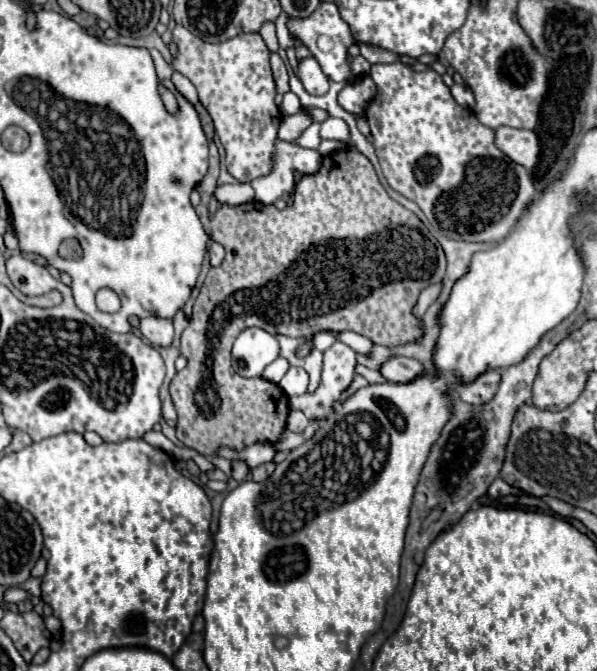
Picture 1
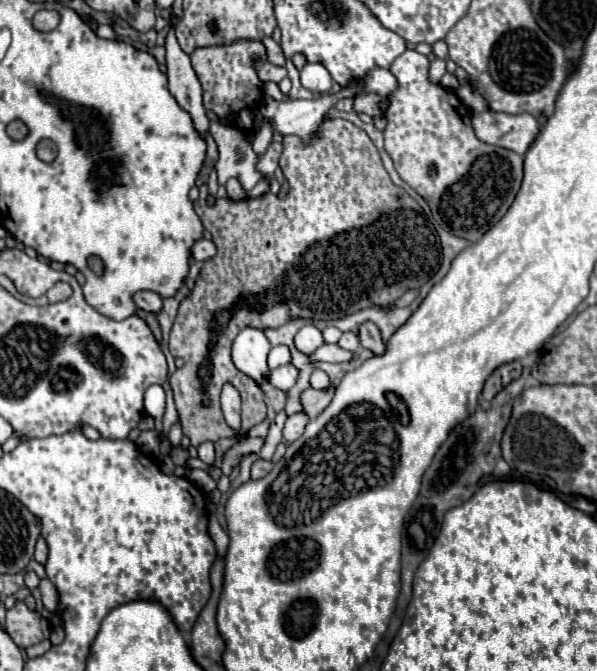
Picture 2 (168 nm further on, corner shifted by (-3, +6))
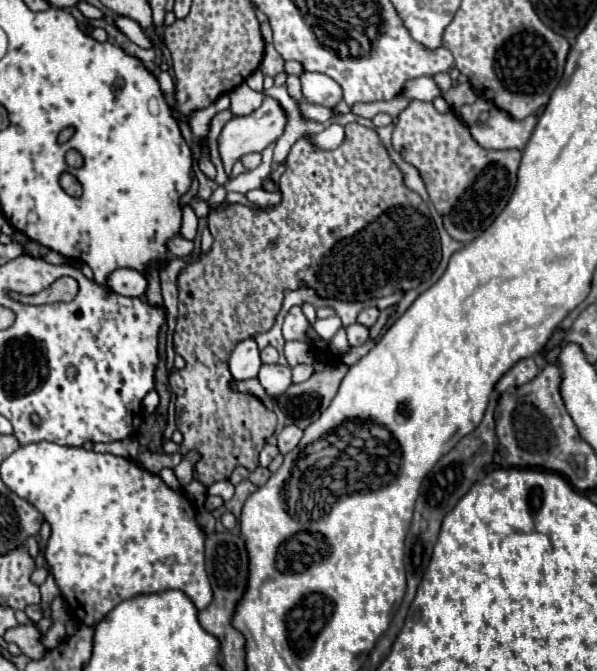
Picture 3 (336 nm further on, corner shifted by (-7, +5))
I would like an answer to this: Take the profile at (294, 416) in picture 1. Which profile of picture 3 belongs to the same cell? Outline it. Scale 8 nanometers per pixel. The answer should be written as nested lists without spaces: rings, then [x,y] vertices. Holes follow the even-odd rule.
[[[291,424],[291,426],[285,426],[285,428],[279,432],[279,436],[277,436],[277,446],[279,446],[281,454],[291,452],[291,450],[299,444],[301,436],[303,436],[303,430],[301,430],[301,428],[297,428],[297,426],[293,426],[293,424]]]

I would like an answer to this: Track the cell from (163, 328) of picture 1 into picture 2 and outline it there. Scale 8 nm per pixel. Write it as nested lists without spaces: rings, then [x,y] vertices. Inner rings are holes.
[[[139,291],[139,293],[133,295],[133,301],[135,301],[135,305],[139,309],[151,311],[151,313],[159,313],[161,307],[163,307],[161,297],[157,293],[153,293],[153,291]]]

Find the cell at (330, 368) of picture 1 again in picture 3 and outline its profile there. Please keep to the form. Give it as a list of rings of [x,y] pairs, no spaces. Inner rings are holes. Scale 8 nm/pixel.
[[[351,324],[347,328],[347,338],[349,338],[349,346],[363,346],[363,342],[369,340],[369,328],[361,324]]]

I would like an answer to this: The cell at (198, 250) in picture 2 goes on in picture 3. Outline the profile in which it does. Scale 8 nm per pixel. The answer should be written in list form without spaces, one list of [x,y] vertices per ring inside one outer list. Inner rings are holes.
[[[177,236],[177,238],[171,238],[171,240],[167,242],[167,248],[169,248],[169,252],[171,252],[173,256],[183,258],[183,256],[193,254],[193,250],[195,250],[195,242],[191,242],[191,240],[187,240],[187,238]]]

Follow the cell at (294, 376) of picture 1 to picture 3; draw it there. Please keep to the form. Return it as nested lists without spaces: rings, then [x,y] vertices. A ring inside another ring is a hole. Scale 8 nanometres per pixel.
[[[263,364],[257,378],[271,396],[279,396],[291,386],[291,368],[279,366],[279,364],[273,364],[273,366]]]

